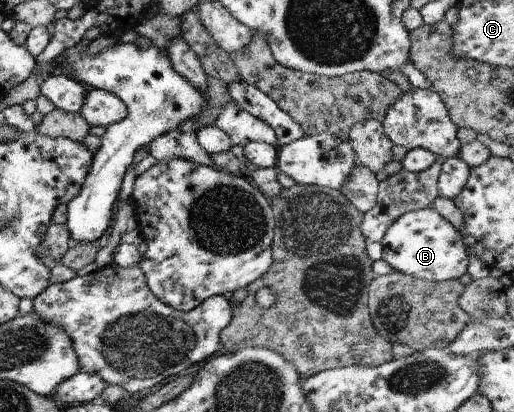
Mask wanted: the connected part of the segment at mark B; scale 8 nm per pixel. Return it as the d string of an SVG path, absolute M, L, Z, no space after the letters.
M427 207L406 212L391 223L381 237L381 259L393 271L419 280L458 280L467 270L467 253L459 231L435 209Z

